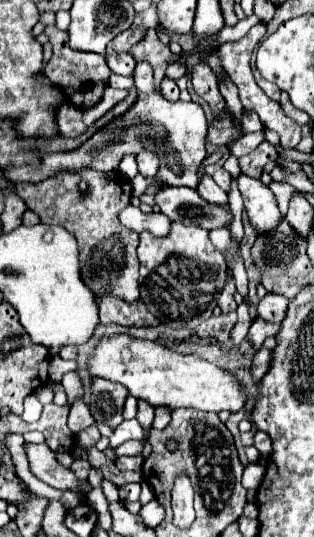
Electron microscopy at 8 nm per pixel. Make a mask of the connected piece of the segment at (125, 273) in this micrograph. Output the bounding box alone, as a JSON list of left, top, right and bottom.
[16,170,138,304]

